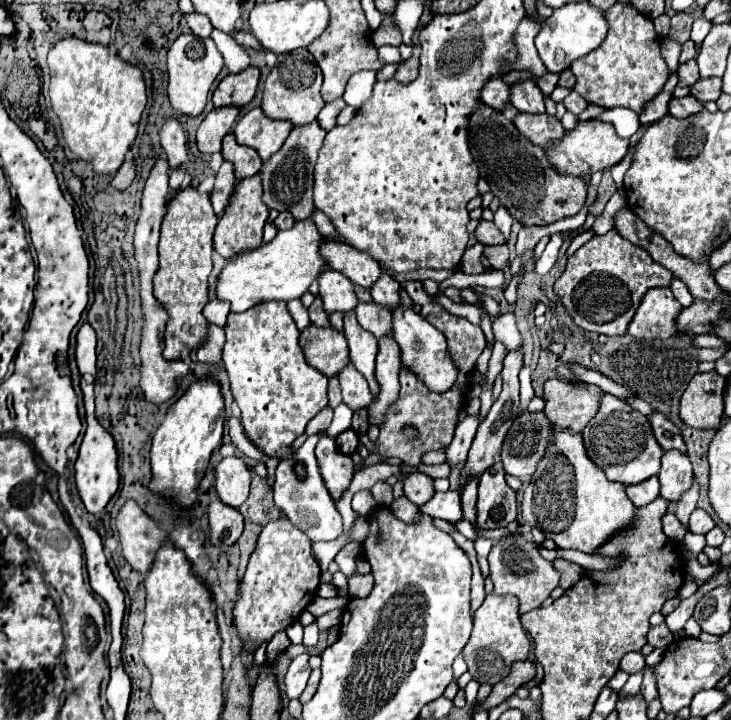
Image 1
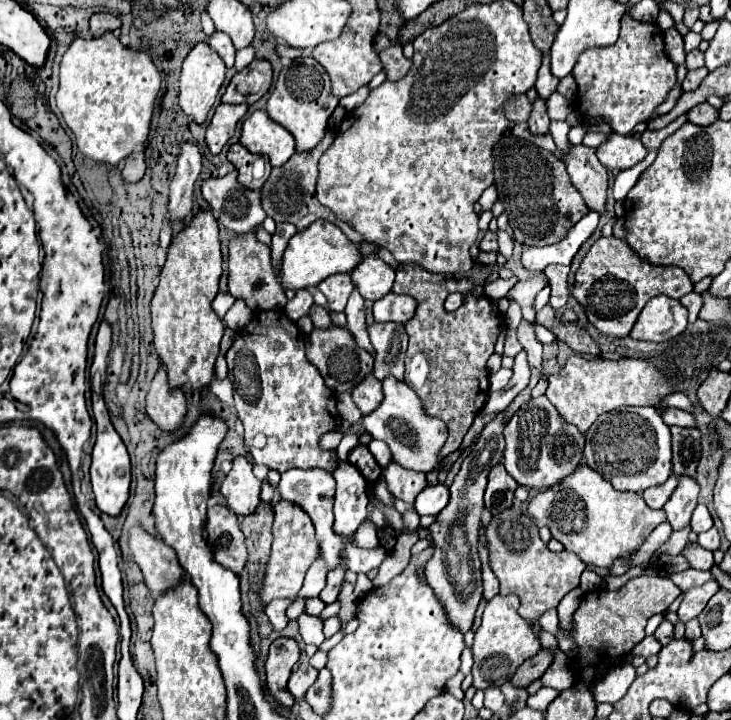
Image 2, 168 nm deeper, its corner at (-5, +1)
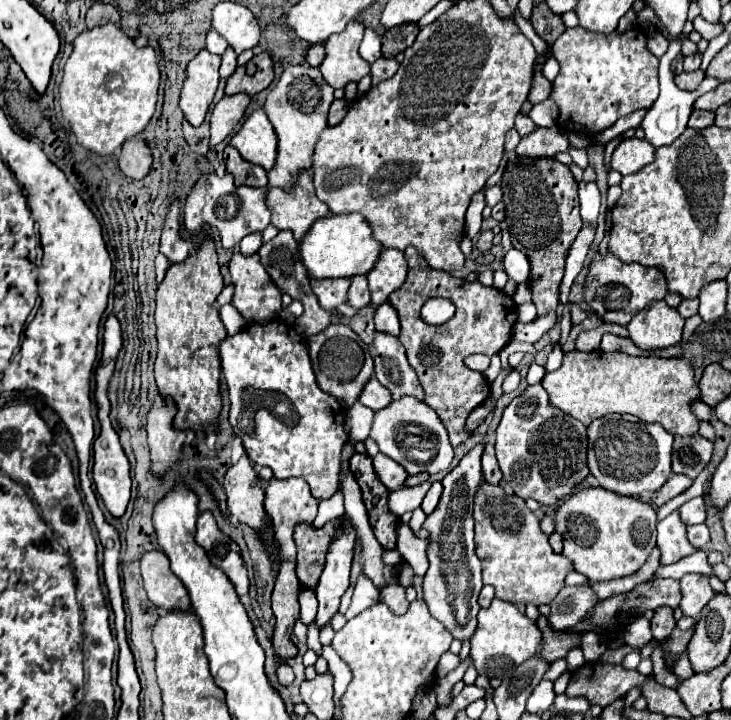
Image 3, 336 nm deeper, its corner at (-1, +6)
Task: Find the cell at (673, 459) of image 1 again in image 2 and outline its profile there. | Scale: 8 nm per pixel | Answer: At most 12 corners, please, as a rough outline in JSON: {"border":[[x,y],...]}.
{"border":[[681,477],[663,507],[673,531],[689,525],[697,481]]}

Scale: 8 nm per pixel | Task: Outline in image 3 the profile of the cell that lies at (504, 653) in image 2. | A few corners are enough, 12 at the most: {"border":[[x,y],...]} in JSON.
{"border":[[511,602],[479,610],[471,658],[507,678],[535,656],[541,630]]}

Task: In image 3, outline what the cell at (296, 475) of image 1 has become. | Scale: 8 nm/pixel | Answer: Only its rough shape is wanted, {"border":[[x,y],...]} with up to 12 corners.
{"border":[[365,574],[357,578],[349,610],[351,620],[379,602],[379,590]]}

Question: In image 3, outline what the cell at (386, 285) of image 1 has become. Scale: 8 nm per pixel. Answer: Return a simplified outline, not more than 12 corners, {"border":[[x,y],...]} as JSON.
{"border":[[385,302],[375,310],[375,328],[399,336],[397,310]]}

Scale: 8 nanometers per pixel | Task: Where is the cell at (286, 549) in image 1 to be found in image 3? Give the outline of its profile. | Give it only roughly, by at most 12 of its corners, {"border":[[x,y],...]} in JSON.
{"border":[[271,478],[273,516],[283,560],[297,560],[293,530],[313,524],[317,500],[303,478]]}

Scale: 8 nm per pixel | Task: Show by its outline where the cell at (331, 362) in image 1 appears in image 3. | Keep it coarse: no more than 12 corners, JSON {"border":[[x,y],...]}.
{"border":[[349,326],[311,336],[321,390],[347,408],[373,376],[369,348]]}

